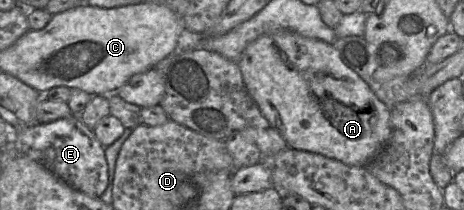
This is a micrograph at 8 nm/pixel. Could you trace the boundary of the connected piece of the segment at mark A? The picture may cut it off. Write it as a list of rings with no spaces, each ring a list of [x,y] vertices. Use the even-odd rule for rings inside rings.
[[[280,31],[262,35],[248,44],[238,65],[249,95],[291,148],[317,153],[350,166],[365,166],[390,138],[392,110],[342,61],[333,44],[292,31]]]

